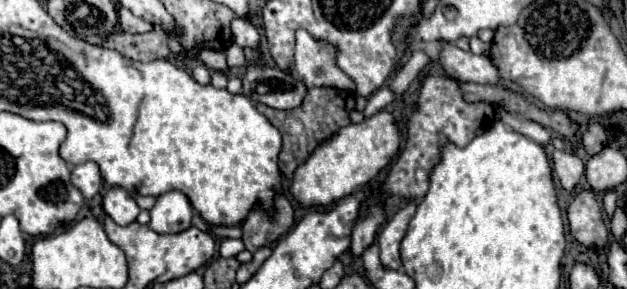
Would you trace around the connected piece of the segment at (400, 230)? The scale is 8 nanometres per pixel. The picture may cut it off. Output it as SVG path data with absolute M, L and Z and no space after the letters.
M408 202L402 210L396 212L396 216L384 226L384 230L378 236L378 246L380 246L380 260L386 268L400 270L400 242L402 236L406 234L410 218L416 214L416 202Z

